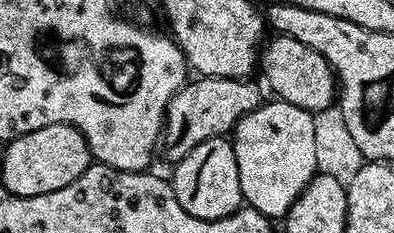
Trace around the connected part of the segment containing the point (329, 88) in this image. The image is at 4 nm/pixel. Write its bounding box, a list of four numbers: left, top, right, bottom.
[260,34,338,112]

